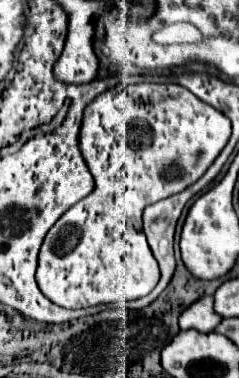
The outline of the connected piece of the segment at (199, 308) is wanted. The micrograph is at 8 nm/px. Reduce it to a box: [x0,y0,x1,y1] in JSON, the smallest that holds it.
[180,296,222,332]

